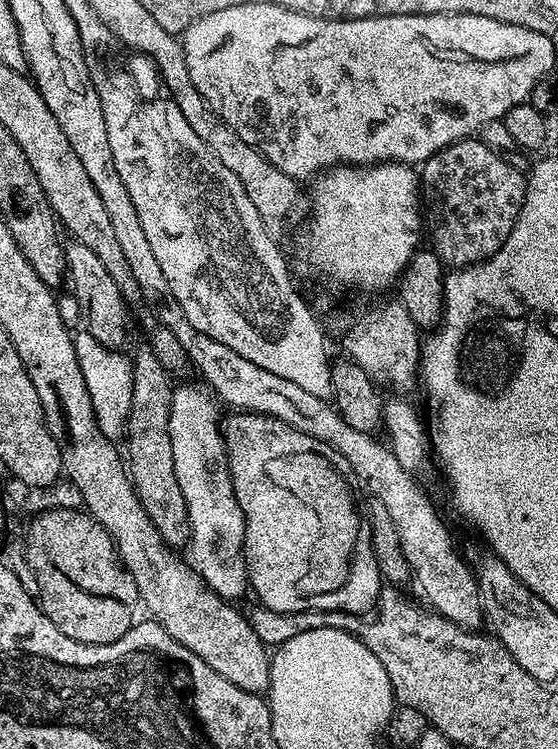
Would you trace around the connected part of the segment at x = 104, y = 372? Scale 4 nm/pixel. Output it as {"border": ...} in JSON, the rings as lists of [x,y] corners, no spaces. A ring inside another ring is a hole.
{"border":[[[83,330],[74,336],[78,366],[82,366],[82,378],[85,379],[86,390],[89,391],[90,402],[94,408],[94,418],[98,422],[98,430],[106,434],[109,440],[116,442],[125,435],[130,414],[130,394],[132,393],[132,361],[120,350],[102,346],[90,334]]]}

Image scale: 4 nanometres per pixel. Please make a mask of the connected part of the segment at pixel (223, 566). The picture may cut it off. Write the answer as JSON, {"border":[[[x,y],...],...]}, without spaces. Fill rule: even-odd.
{"border":[[[203,383],[184,384],[173,387],[172,401],[170,402],[170,450],[174,450],[174,478],[178,478],[178,486],[182,488],[182,498],[186,498],[186,506],[190,514],[190,538],[186,545],[186,559],[192,565],[199,576],[210,586],[210,590],[214,590],[214,594],[218,594],[222,599],[229,602],[239,601],[239,596],[249,591],[248,583],[248,567],[244,561],[244,515],[242,514],[242,506],[238,506],[238,498],[234,494],[234,486],[232,485],[232,475],[228,469],[228,451],[224,445],[224,433],[221,428],[222,412],[216,409],[218,400],[215,395]]]}

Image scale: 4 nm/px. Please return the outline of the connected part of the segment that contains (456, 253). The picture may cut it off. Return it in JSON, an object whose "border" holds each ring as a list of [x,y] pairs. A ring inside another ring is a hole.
{"border":[[[469,138],[444,147],[425,160],[418,176],[421,186],[425,225],[430,228],[431,249],[449,269],[466,268],[493,256],[509,237],[525,200],[527,177],[510,164],[501,153],[493,151],[481,139]]]}

